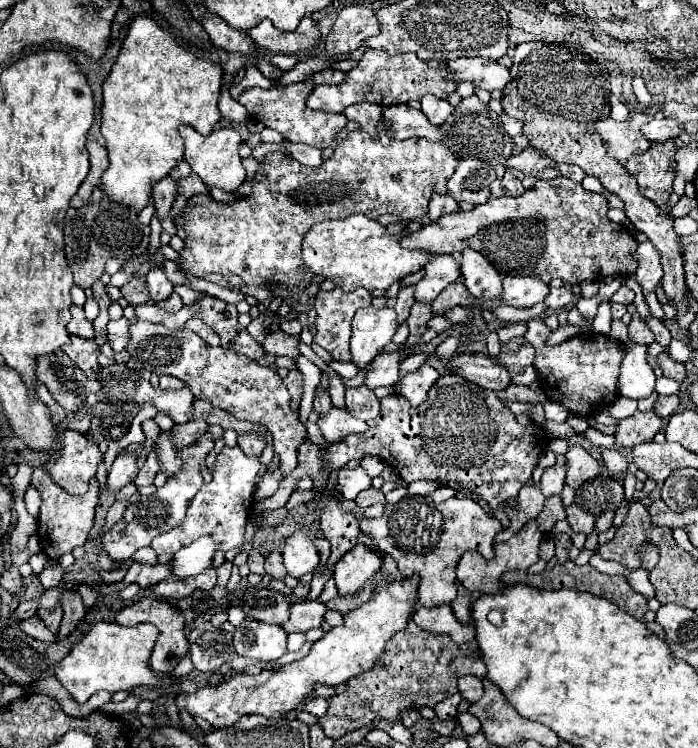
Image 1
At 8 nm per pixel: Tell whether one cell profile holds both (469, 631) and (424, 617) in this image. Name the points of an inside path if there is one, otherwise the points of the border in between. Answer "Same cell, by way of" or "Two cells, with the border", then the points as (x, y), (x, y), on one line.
Same cell, by way of (444, 625)

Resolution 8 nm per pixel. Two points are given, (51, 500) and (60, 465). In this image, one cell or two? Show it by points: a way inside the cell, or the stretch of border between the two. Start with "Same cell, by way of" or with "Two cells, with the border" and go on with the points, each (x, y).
Two cells, with the border (45, 467), (51, 478), (72, 495), (86, 493), (89, 489), (89, 484), (95, 478)

